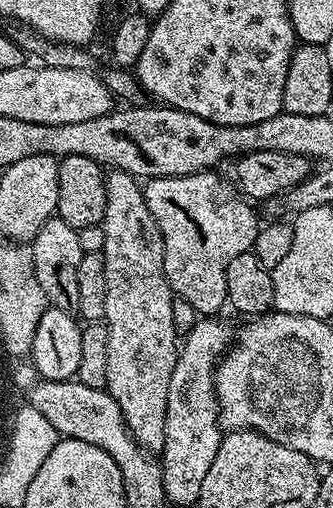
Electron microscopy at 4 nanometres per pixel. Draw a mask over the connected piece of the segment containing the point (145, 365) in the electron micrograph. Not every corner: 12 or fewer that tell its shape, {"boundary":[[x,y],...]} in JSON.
{"boundary":[[106,173],[107,391],[163,447],[180,345],[140,181]]}

